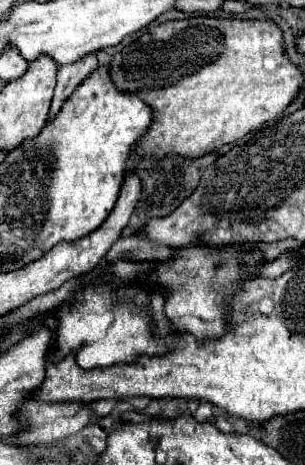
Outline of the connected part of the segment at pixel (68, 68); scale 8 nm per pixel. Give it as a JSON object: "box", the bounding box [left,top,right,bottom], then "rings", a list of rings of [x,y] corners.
{"box":[48,55,98,121],"rings":[[[86,55],[84,59],[72,63],[72,65],[64,65],[58,67],[58,83],[54,89],[54,97],[52,97],[52,107],[50,107],[50,117],[48,121],[52,121],[56,117],[56,113],[62,109],[62,105],[66,103],[66,99],[70,99],[70,95],[76,91],[76,87],[92,73],[96,71],[98,61],[96,55]]]}

